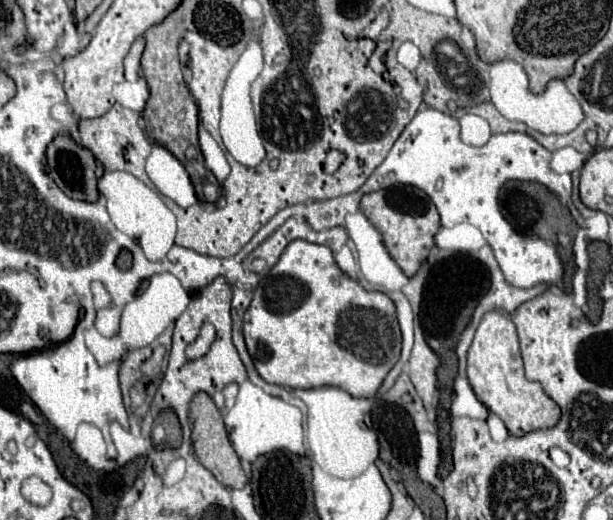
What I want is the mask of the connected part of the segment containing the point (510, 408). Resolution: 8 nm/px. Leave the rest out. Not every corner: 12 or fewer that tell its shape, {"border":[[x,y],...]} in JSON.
{"border":[[486,312],[466,372],[512,436],[552,428],[560,406],[524,378],[508,314]]}

